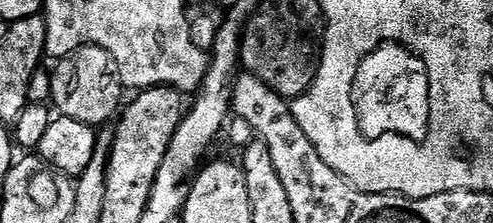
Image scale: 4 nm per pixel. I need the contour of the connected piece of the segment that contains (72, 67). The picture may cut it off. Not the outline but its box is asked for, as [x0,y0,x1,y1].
[50,47,124,129]

